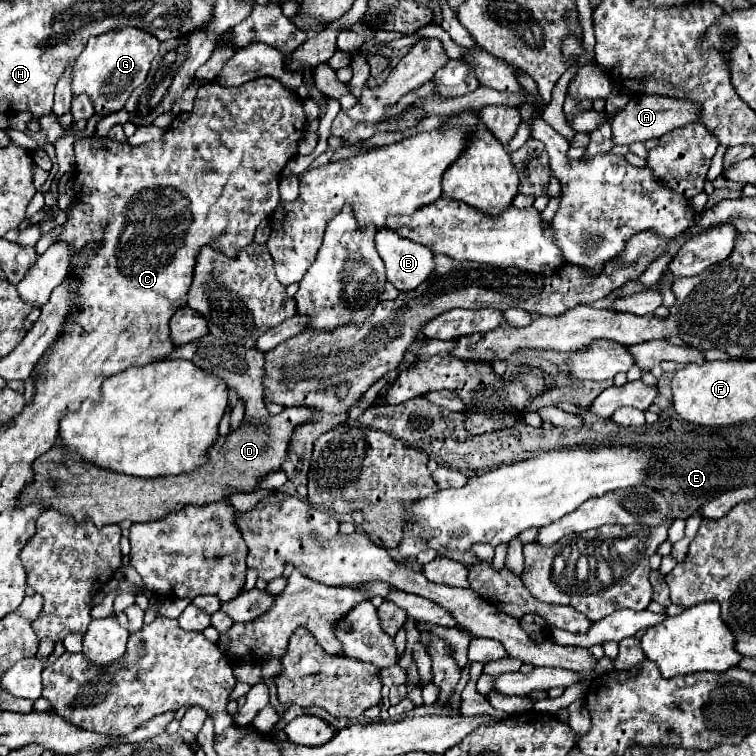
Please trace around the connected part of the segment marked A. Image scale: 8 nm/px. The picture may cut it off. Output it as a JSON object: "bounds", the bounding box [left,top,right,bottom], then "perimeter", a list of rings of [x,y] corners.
{"bounds":[614,95,700,145],"perimeter":[[[638,95],[632,97],[630,103],[614,115],[614,143],[616,145],[630,145],[634,141],[646,141],[646,139],[660,139],[662,135],[684,127],[688,123],[694,123],[700,115],[700,107],[696,107],[694,101],[664,97],[664,95]]]}

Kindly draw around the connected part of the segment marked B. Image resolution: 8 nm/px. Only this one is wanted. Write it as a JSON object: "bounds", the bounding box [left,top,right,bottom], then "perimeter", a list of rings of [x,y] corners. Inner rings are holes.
{"bounds":[376,229,434,291],"perimeter":[[[380,229],[376,249],[386,263],[388,281],[398,291],[414,291],[434,275],[434,253],[414,241],[396,237],[390,229]]]}

